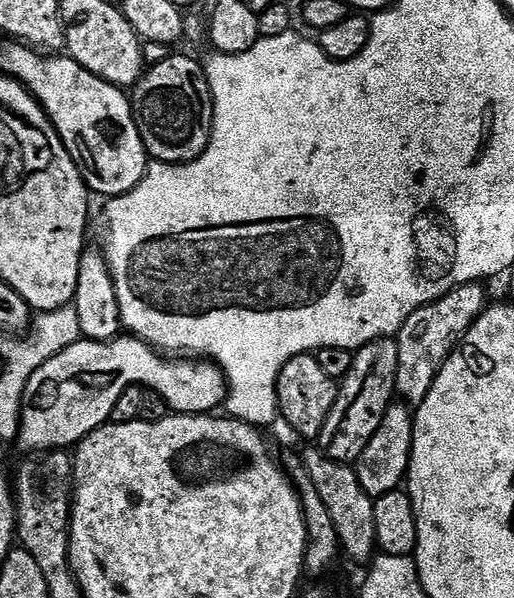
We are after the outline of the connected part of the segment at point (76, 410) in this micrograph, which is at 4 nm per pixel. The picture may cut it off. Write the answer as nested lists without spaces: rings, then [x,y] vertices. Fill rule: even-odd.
[[[84,337],[78,338],[77,342],[72,343],[67,349],[63,349],[55,357],[51,357],[46,361],[42,367],[35,369],[35,373],[31,377],[31,381],[27,381],[27,389],[25,390],[25,397],[21,404],[21,421],[19,424],[19,443],[23,446],[29,447],[30,452],[35,451],[47,451],[50,449],[69,449],[74,445],[81,442],[82,439],[87,438],[95,429],[104,427],[106,423],[110,422],[113,418],[113,410],[115,409],[115,401],[119,401],[119,397],[129,387],[135,387],[140,385],[142,388],[154,391],[155,394],[161,395],[163,402],[169,406],[170,412],[179,415],[207,415],[216,412],[218,408],[224,404],[227,398],[227,384],[225,381],[225,375],[221,372],[221,368],[212,361],[189,361],[193,363],[168,363],[164,354],[158,353],[150,344],[146,343],[144,338],[132,337],[133,339],[125,339],[126,337],[118,337],[108,343],[96,343],[93,339],[87,339]]]

